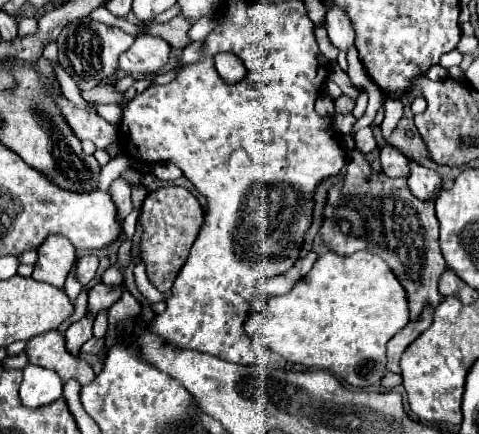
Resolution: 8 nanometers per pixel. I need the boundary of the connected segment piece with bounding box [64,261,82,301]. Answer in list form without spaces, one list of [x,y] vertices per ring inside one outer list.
[[[76,261],[74,262],[74,265],[72,266],[72,269],[70,270],[70,273],[68,274],[68,277],[65,282],[64,291],[74,301],[76,297],[78,297],[79,293],[82,290],[82,285],[78,285],[76,283],[76,277],[74,275],[74,269],[76,268]]]

